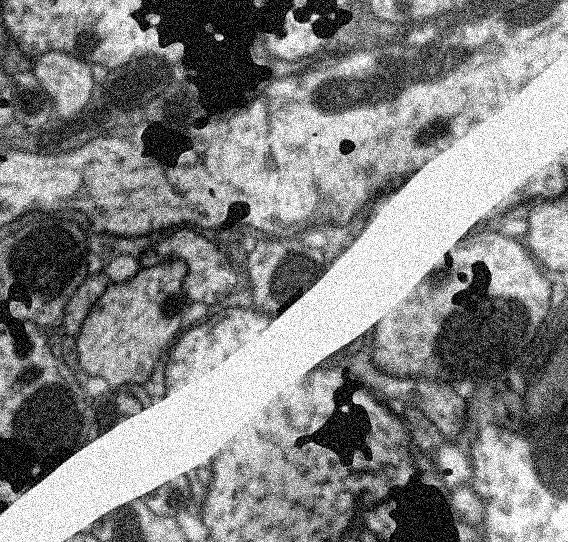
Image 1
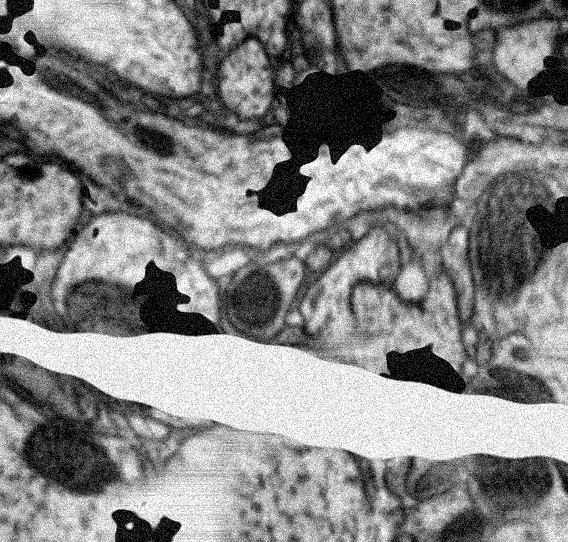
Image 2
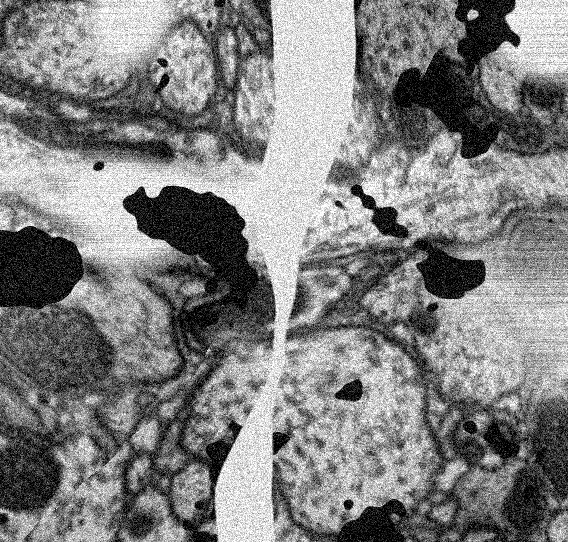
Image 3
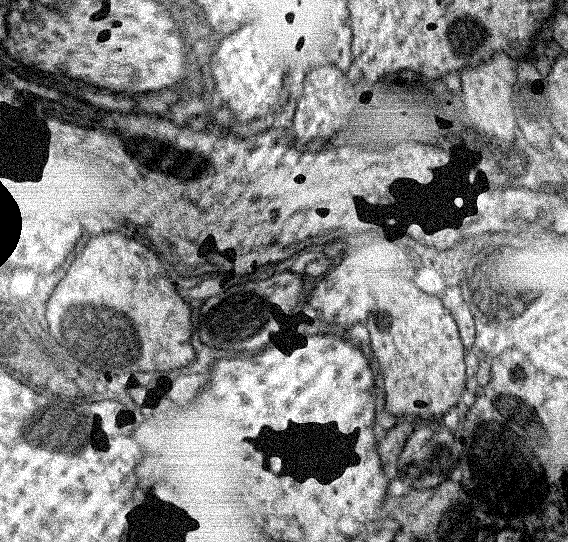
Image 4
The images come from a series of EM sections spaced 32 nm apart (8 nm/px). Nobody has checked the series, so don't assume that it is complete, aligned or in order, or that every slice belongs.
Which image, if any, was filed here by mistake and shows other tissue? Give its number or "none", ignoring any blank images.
none

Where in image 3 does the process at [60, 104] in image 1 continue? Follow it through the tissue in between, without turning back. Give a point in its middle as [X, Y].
[501, 76]

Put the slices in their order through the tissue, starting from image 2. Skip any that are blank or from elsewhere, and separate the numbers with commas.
2, 4, 3, 1

